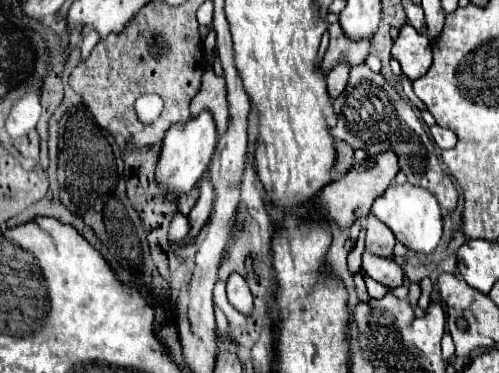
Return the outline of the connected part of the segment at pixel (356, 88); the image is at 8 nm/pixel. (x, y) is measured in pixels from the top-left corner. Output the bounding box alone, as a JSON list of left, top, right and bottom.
[330,64,458,212]

